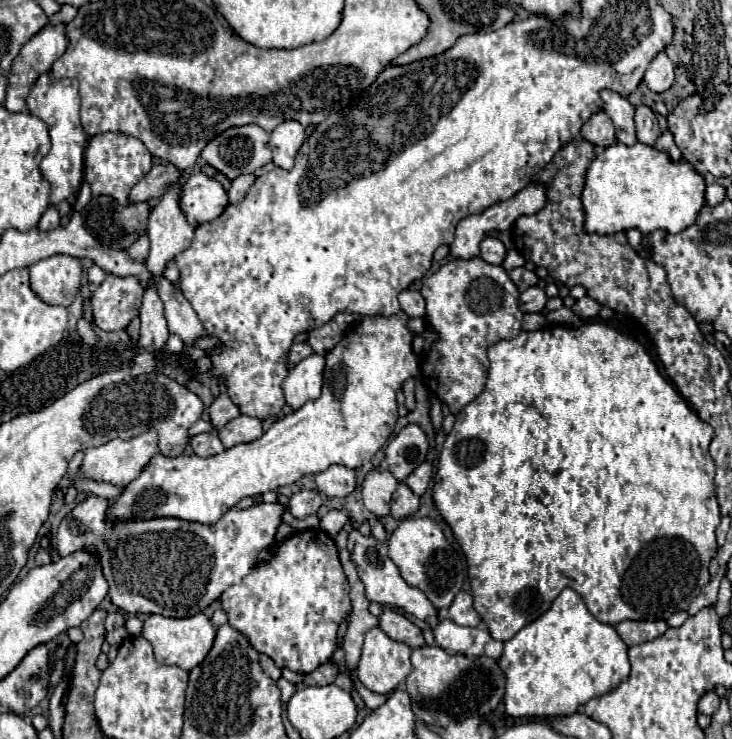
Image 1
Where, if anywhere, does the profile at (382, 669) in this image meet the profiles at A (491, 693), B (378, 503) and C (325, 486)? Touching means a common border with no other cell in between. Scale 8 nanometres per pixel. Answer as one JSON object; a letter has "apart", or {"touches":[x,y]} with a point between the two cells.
{"A":{"touches":[411,667]},"B":"apart","C":"apart"}

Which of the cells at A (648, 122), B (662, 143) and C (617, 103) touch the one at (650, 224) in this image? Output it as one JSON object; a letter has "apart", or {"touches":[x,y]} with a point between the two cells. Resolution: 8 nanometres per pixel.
{"A":{"touches":[645,143]},"B":{"touches":[667,154]},"C":{"touches":[626,144]}}

